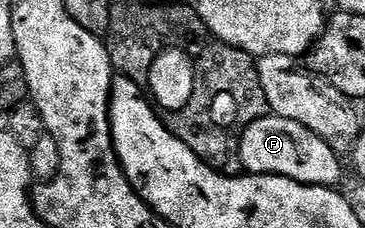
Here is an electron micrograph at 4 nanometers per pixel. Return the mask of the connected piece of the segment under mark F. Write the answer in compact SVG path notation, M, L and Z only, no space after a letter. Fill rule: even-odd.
M274 114L262 116L243 131L239 153L244 169L252 176L284 176L302 184L327 180L332 186L338 185L343 176L343 164L336 149L317 138L313 130L305 130L305 126Z

